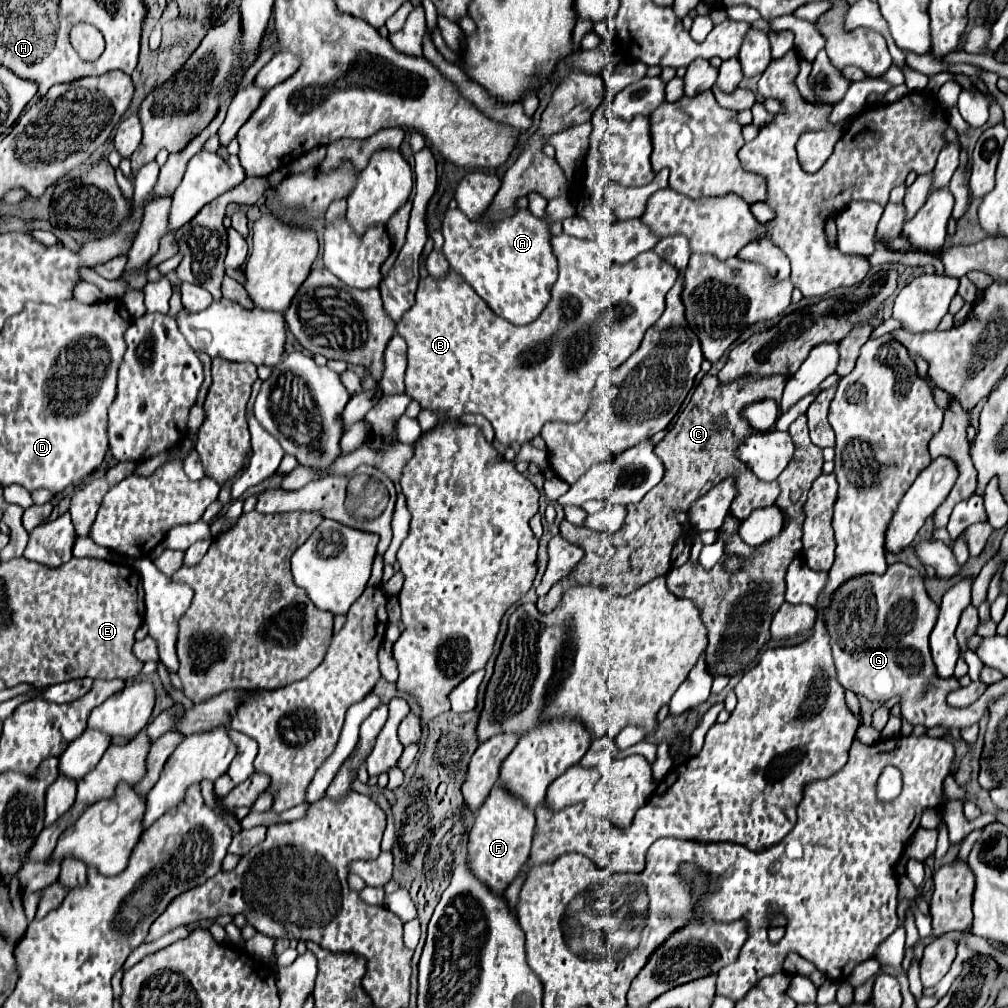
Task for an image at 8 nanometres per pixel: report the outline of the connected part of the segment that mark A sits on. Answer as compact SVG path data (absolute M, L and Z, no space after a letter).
M559 196L549 200L547 208L545 208L545 218L535 216L529 208L515 208L515 212L511 214L511 218L501 218L499 222L489 220L487 212L477 218L477 220L469 220L459 208L455 210L447 210L445 218L443 218L443 254L451 266L453 272L457 272L459 276L463 276L463 280L467 284L471 284L477 294L487 302L487 306L501 318L513 322L513 324L529 324L533 322L543 308L549 302L549 292L551 286L557 280L557 258L551 250L551 224L557 220L565 220L569 216L575 214L575 206L569 202L567 196Z

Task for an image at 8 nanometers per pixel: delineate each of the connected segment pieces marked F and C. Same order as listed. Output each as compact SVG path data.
M497 782L485 804L475 814L475 824L469 832L467 842L467 868L491 892L503 894L507 886L515 880L515 876L523 870L529 858L533 830L535 814L521 800L503 790L501 784Z
M705 374L699 386L695 388L687 408L679 414L675 426L655 446L655 454L663 458L663 466L667 470L667 474L663 474L663 482L659 482L659 486L655 486L655 490L651 490L651 494L647 494L643 502L629 506L625 526L617 534L605 534L605 532L591 534L592 531L584 526L575 526L567 520L561 522L561 536L565 540L577 544L583 550L599 550L599 552L587 552L587 556L581 558L581 562L571 570L567 578L563 578L547 594L538 597L536 603L538 610L542 613L553 611L563 596L563 590L571 586L597 584L597 586L607 586L611 592L619 596L627 596L645 582L667 574L671 570L671 552L675 548L675 542L683 536L685 528L689 528L687 520L689 506L729 476L735 478L739 490L739 496L735 498L731 512L737 520L745 520L753 508L773 506L775 498L779 496L777 482L763 482L755 478L755 474L751 474L751 470L747 470L747 466L743 466L743 462L737 458L739 444L755 432L749 426L749 422L741 418L741 406L765 398L771 398L779 404L785 382L787 378L783 376L771 376L771 378L743 376L729 384L721 384L715 376Z

